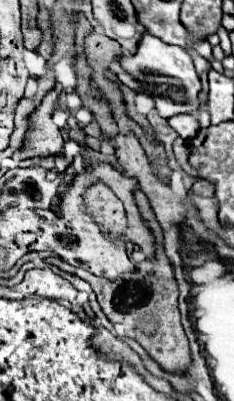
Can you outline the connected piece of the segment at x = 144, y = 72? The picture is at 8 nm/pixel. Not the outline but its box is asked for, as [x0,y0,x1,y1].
[121,32,201,118]

